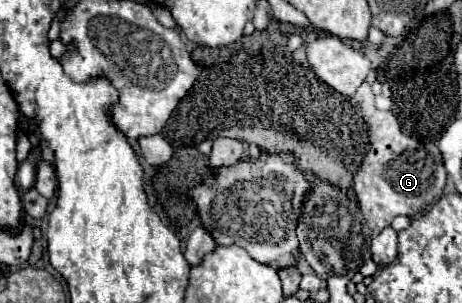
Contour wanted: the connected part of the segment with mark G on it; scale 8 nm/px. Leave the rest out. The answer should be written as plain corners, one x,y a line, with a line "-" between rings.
364,81
356,95
354,103
362,113
362,121
368,127
368,153
364,155
358,171
354,173
354,191
358,197
360,211
372,229
372,235
378,235
386,229
396,215
416,215
426,209
430,203
442,197
446,183
446,169
442,165
442,155
436,145
422,143
414,137
408,137
400,131
398,119
392,111
378,111
374,105
374,93

